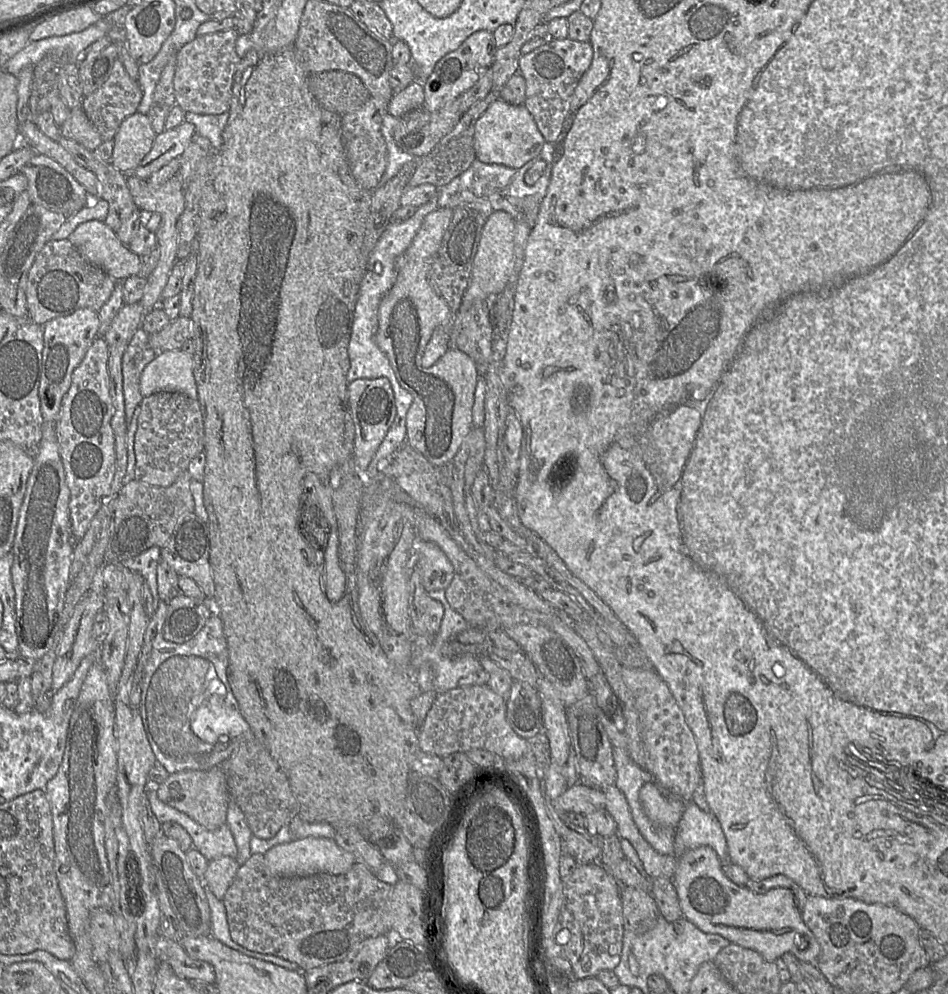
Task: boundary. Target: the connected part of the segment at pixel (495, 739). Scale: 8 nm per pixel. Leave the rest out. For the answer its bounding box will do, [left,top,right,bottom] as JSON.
[418,685,528,761]

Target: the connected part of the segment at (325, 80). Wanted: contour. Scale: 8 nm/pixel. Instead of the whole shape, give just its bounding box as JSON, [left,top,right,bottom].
[307,71,371,116]

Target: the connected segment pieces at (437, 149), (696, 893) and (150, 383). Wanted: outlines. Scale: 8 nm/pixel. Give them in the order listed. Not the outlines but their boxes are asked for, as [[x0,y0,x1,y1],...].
[[408,91,499,188],[673,846,820,964],[140,350,198,400]]

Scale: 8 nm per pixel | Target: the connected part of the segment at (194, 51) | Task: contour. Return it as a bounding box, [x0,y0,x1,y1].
[173,29,241,115]

